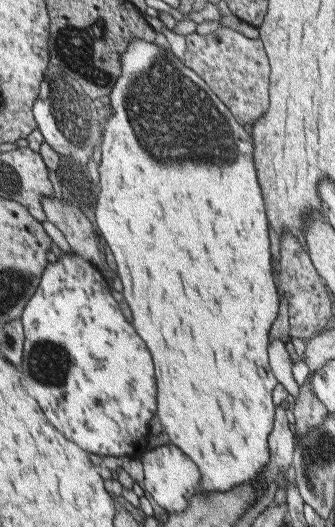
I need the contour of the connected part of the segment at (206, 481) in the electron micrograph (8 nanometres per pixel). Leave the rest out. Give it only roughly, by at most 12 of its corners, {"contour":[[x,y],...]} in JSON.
{"contour":[[134,39],[94,223],[200,491],[270,461],[248,133]]}

